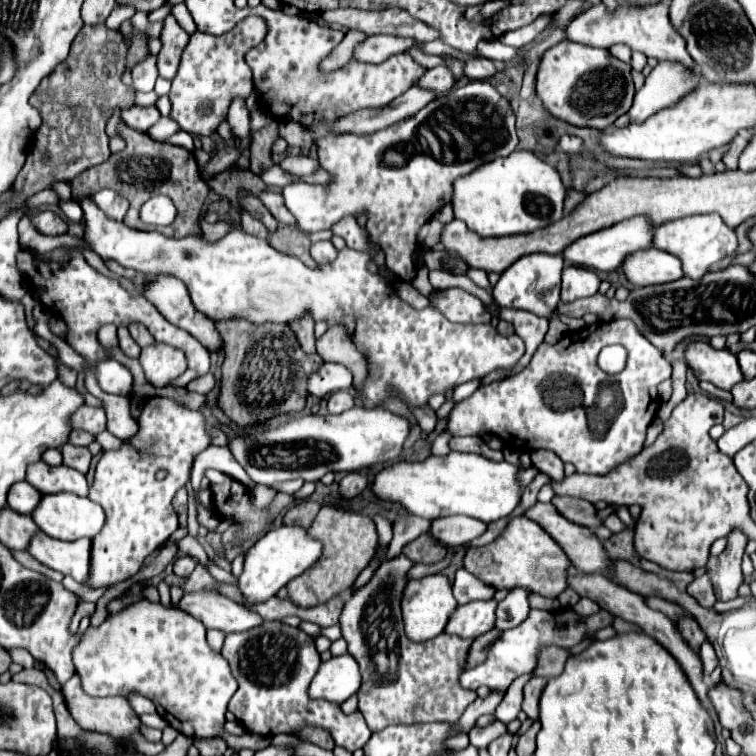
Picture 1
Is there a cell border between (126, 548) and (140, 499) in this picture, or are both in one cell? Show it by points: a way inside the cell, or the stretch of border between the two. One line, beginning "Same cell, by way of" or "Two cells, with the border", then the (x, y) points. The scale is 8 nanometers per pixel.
Same cell, by way of (120, 542)

